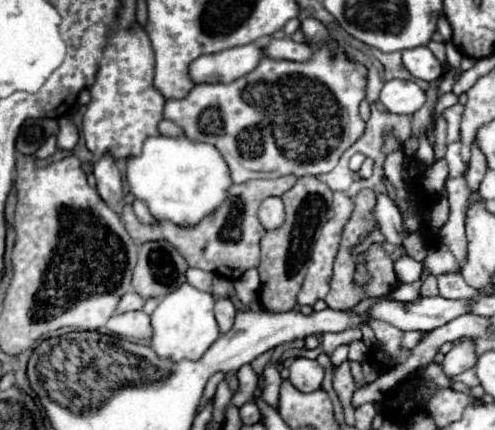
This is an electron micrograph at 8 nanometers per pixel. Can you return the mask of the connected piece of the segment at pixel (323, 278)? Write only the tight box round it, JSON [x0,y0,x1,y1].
[298,192,354,306]

